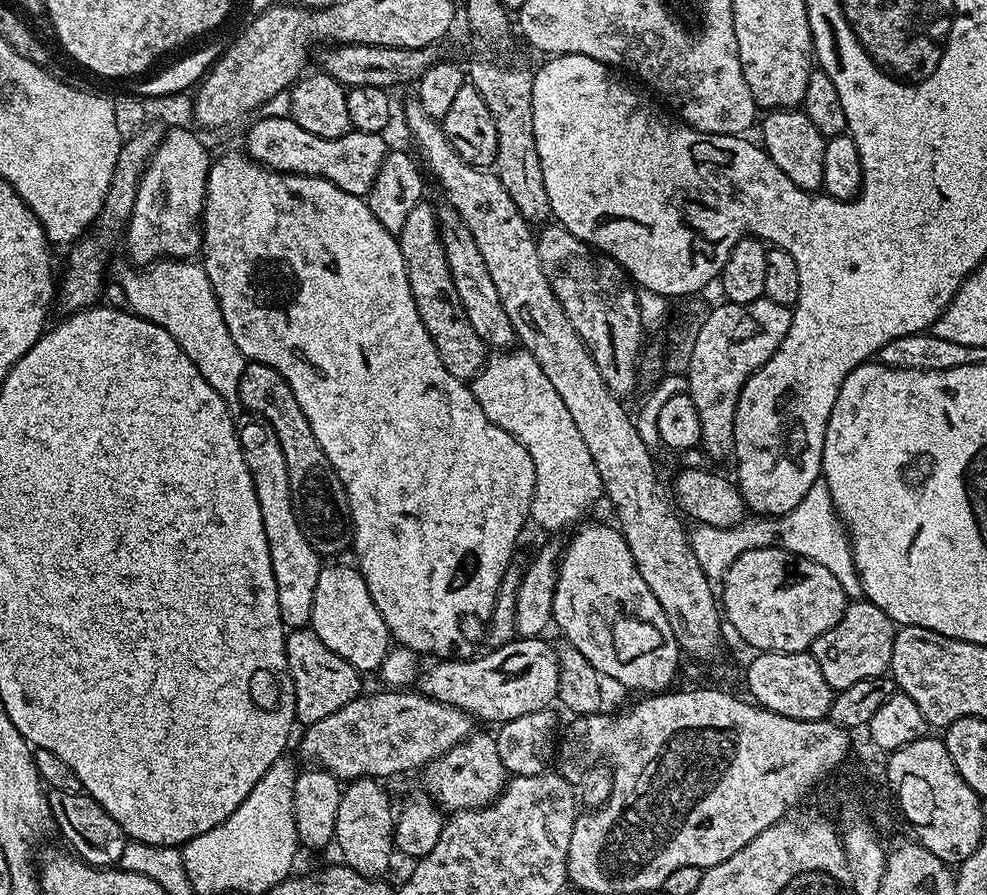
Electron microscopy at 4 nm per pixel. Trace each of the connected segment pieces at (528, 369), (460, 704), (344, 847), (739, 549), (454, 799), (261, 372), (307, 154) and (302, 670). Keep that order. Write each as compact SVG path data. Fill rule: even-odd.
M496 350L484 361L484 368L470 384L474 398L478 398L478 406L482 406L482 414L494 422L494 426L502 426L506 434L510 434L530 454L534 462L536 489L532 495L531 523L545 528L548 534L556 534L559 528L572 523L591 504L596 504L604 496L602 478L598 478L598 466L594 466L594 458L590 458L590 450L586 450L586 442L582 442L582 434L578 434L578 426L574 426L574 418L570 418L570 410L566 410L566 402L554 390L550 378L542 374L542 366L523 350Z
M517 638L512 640L506 646L501 648L493 648L491 650L485 651L485 656L480 656L477 660L472 660L473 658L444 658L439 662L433 663L436 664L433 668L425 667L423 669L422 675L418 680L419 691L423 692L424 695L428 696L432 700L437 700L443 704L449 704L454 706L458 710L462 710L466 715L475 718L477 721L480 720L489 720L490 723L494 724L493 726L501 726L506 723L508 720L514 718L520 718L524 714L533 714L535 711L542 711L547 709L552 703L551 700L555 701L557 699L558 693L560 691L560 663L556 657L553 645L547 644L547 639L544 638Z
M361 776L351 781L340 793L340 805L336 815L334 844L340 847L343 863L358 874L380 878L392 864L394 855L393 827L394 808L388 801L388 792L379 779Z
M822 482L810 486L810 490L806 490L806 498L802 498L802 502L798 502L798 506L794 506L794 510L786 514L748 518L742 524L735 524L733 528L711 528L705 524L696 524L691 529L690 539L698 558L698 566L702 566L704 573L713 582L723 578L734 560L746 554L746 550L781 548L796 556L810 558L810 562L818 562L818 566L830 570L830 574L834 574L834 579L842 585L849 601L859 600L864 596L860 575L854 566L850 537L832 505L830 490Z
M479 732L466 737L461 744L454 746L436 760L432 760L422 769L423 791L441 809L452 808L451 810L470 812L477 808L484 808L504 790L510 775L499 758L496 737Z
M245 363L242 378L238 382L239 403L249 408L253 417L269 424L278 434L278 442L282 446L282 455L286 457L286 478L290 482L290 498L294 506L294 514L298 518L298 526L302 534L319 552L321 557L334 558L340 551L350 548L350 529L352 515L346 498L346 490L334 470L330 466L330 458L326 458L326 450L318 446L318 438L314 438L314 430L310 430L310 422L306 422L306 414L298 406L298 398L294 398L294 390L274 370L265 364Z
M261 115L260 121L248 132L248 148L246 154L250 159L256 160L266 168L272 168L275 172L287 172L297 176L320 176L326 182L334 182L346 194L367 197L369 190L374 186L374 178L378 178L378 170L382 162L388 157L390 145L383 139L379 132L351 131L342 138L316 137L311 132L304 130L302 126L288 116Z
M311 627L289 631L284 645L288 669L294 682L296 718L301 725L316 723L319 719L342 710L342 706L361 695L362 673L354 666L350 666L346 658L338 658L338 654L334 654L334 650L326 647L322 638L318 638L318 634L312 631Z

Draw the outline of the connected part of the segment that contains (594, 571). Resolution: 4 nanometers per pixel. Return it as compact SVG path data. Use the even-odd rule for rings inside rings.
M588 524L569 544L563 549L556 573L556 589L554 590L554 610L552 618L555 627L560 627L560 632L564 635L563 639L567 643L574 646L574 650L578 650L578 654L582 654L582 658L586 658L586 662L590 662L590 666L594 666L594 670L600 672L601 677L617 680L624 688L633 688L636 692L644 692L640 694L659 694L669 691L673 687L672 679L676 676L676 671L680 668L680 659L682 653L674 630L670 630L670 618L666 614L666 610L662 610L662 602L658 602L658 598L654 598L650 586L646 586L646 581L642 579L642 574L638 574L634 558L630 554L630 546L626 542L626 538L620 532L619 527L608 524Z

